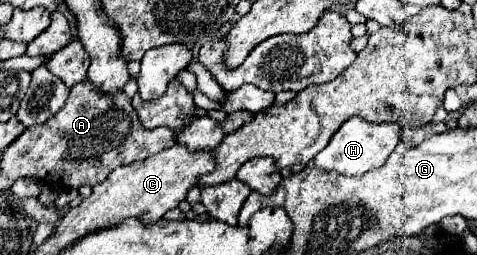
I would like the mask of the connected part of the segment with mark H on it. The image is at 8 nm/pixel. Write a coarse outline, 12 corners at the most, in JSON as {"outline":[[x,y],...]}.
{"outline":[[350,117],[314,167],[362,175],[394,151],[398,123]]}

